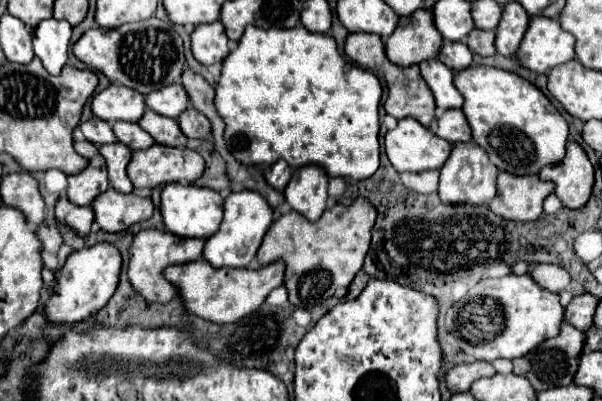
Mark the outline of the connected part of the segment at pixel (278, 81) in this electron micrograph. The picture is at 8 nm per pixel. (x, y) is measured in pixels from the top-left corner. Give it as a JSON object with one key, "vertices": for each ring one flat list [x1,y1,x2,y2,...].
{"vertices":[[256,26,246,28,238,46,224,60,222,76,220,76,220,82,216,86,216,108,226,122,224,138,228,142,230,152,238,160,242,160,246,164,272,164,278,158,282,158,290,164,290,168,300,168,300,166,306,166,306,164,318,164,318,166,326,168,330,178,340,176,348,182,358,182,358,180,370,178,380,166,380,158,378,158,380,156,380,142,378,142,378,132,380,132,378,106,380,106,380,100,382,100,382,86,380,86,380,80,372,72,362,70,356,64,348,62,344,56,340,56,336,40,330,34,306,32,306,28,302,28,302,26,296,26,296,28,290,28,290,30,288,28,268,28,268,30,264,30,264,28,256,28]]}

